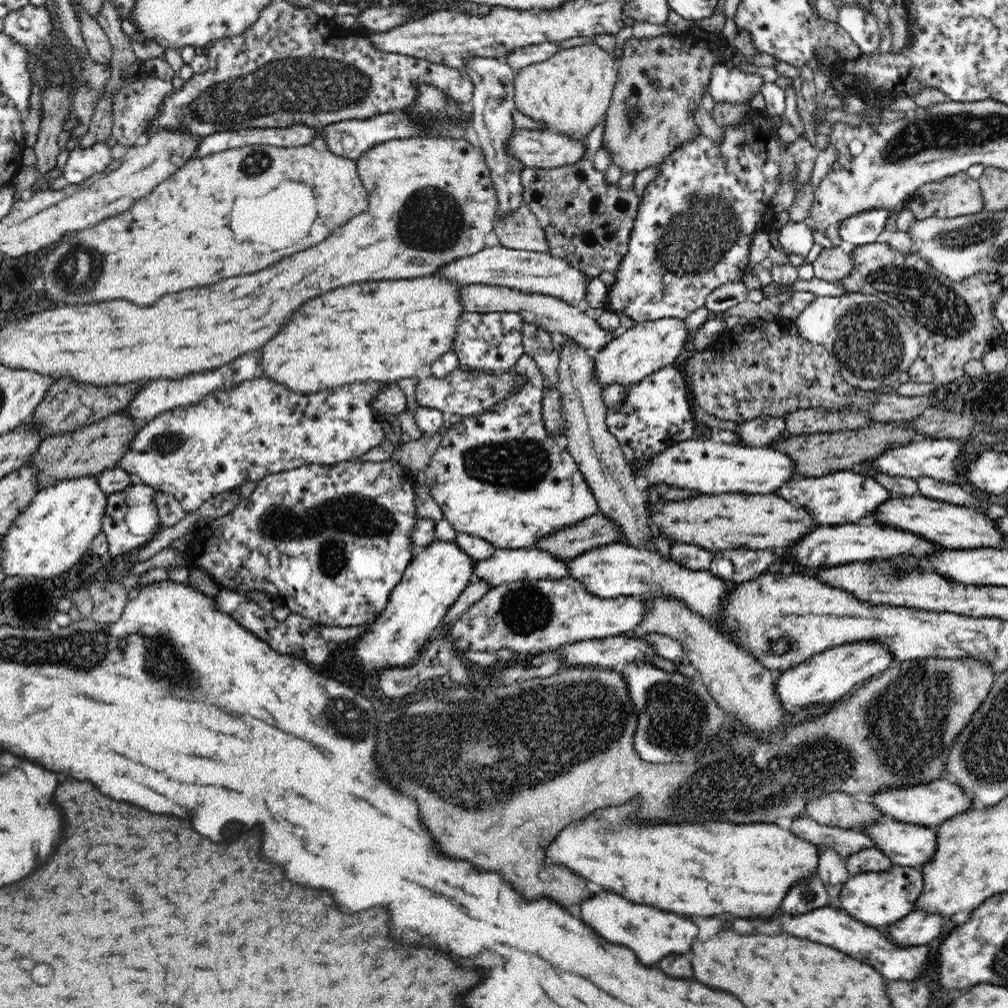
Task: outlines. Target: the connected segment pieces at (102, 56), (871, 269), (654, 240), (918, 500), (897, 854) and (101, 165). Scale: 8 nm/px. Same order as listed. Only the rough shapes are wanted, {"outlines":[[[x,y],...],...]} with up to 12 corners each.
{"outlines":[[[95,17],[79,18],[89,57],[109,66],[113,55],[108,35]],[[854,246],[847,293],[919,341],[912,382],[946,384],[1006,342],[1000,274],[956,282],[916,252]],[[768,116],[700,132],[647,183],[594,317],[685,321],[743,281],[820,149]],[[920,494],[888,498],[865,522],[946,549],[999,548],[996,515]],[[886,815],[862,831],[894,865],[919,868],[936,850],[934,828]],[[104,142],[69,152],[63,177],[80,184],[114,161]]]}

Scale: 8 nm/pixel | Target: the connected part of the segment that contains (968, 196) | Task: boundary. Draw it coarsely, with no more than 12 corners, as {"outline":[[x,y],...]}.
{"outline":[[966,171],[920,186],[900,207],[914,220],[976,214],[984,199]]}

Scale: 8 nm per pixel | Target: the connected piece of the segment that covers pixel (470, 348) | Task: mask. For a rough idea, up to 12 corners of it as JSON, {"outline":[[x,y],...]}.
{"outline":[[514,312],[460,314],[458,369],[496,377],[525,353]]}

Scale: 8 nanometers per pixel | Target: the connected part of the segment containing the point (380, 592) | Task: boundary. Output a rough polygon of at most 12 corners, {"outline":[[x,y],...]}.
{"outline":[[392,460],[263,478],[196,559],[318,625],[366,625],[416,553]]}

